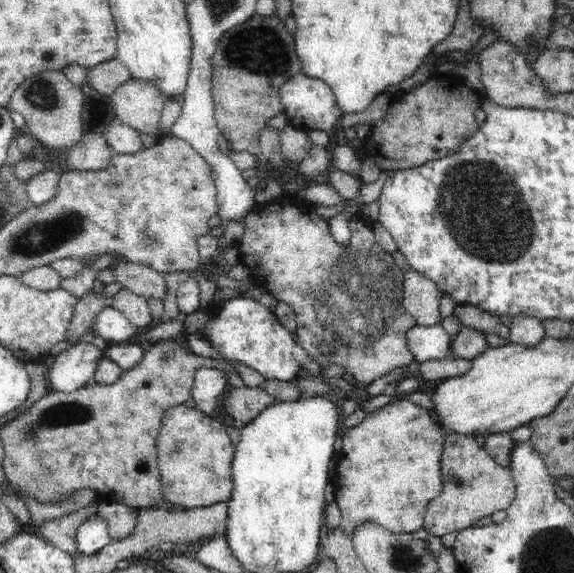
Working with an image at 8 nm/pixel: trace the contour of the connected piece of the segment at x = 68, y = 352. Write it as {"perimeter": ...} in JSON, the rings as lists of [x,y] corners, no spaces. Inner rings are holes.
{"perimeter":[[[92,343],[71,344],[46,370],[48,392],[72,394],[93,382],[103,351]]]}

